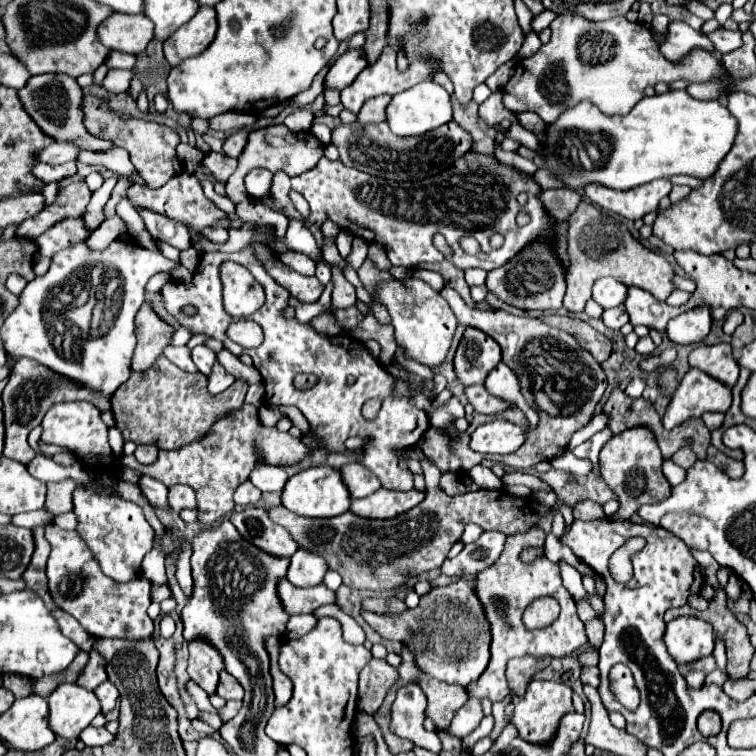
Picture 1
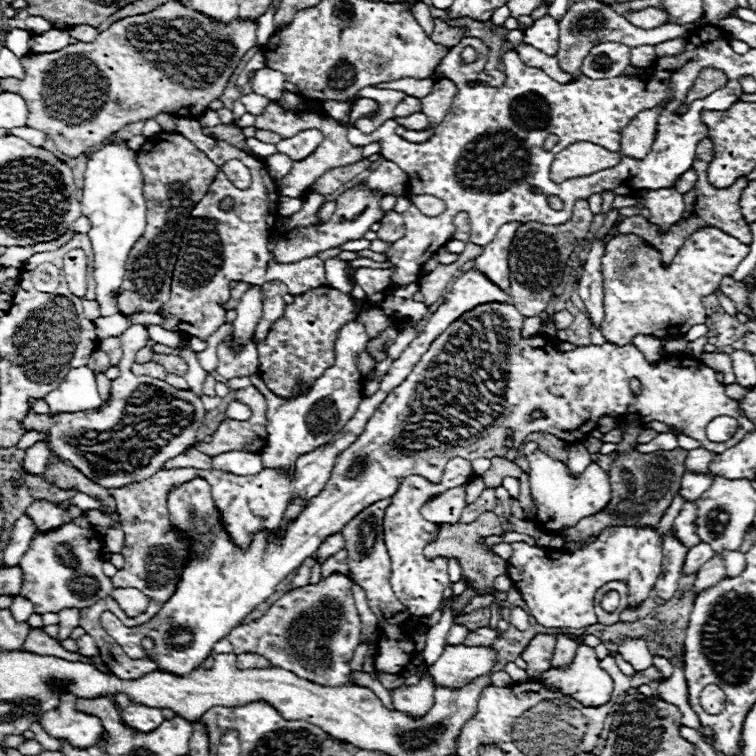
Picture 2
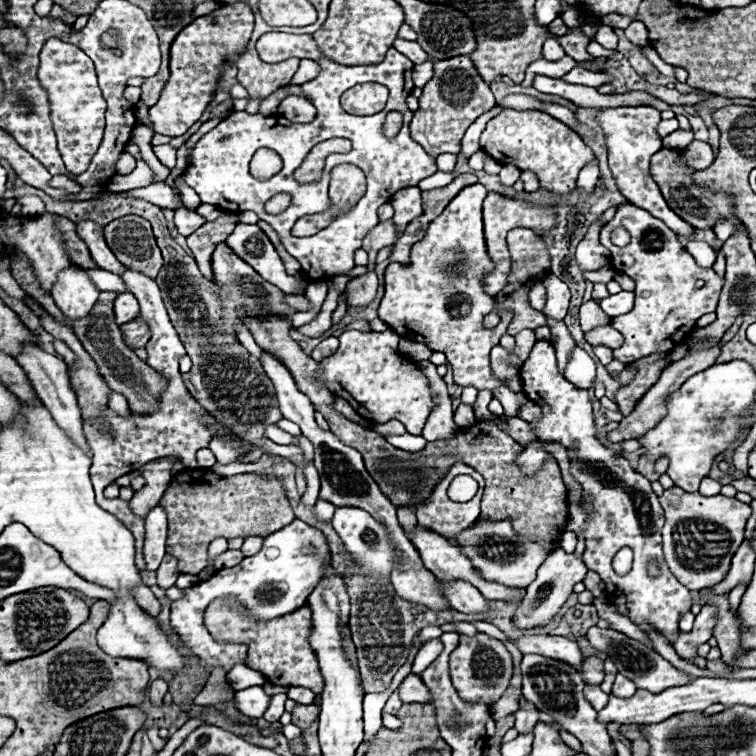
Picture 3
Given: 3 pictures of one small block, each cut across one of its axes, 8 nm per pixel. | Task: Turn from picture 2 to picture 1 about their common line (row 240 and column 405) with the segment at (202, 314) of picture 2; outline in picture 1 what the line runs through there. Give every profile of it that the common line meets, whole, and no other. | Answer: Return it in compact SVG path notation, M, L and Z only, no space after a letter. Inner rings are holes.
M474 150L466 152L460 160L456 160L450 168L438 172L436 180L432 176L426 180L406 180L394 182L384 178L374 178L354 168L344 166L340 160L330 162L322 158L320 164L296 178L284 176L284 172L276 172L272 180L270 200L264 204L272 210L278 210L286 216L300 218L306 222L322 224L324 220L336 222L342 230L348 230L354 236L360 236L368 242L378 242L386 248L392 266L418 266L420 262L442 262L442 254L432 244L434 234L442 234L450 246L454 248L452 262L466 270L466 268L482 268L494 270L504 266L508 260L514 258L514 248L524 250L534 242L548 242L556 258L560 260L564 274L568 274L568 254L566 254L566 222L554 222L546 208L542 206L540 194L542 188L536 184L534 176L524 174L512 166L498 162L494 156L484 156ZM290 190L300 192L306 202L310 204L310 216L302 218L300 212L290 202ZM520 192L528 194L528 202L524 212L530 214L530 224L520 228L516 224L516 214L522 210L516 196ZM426 220L450 220L444 222L426 222ZM476 230L476 240L480 244L480 252L476 256L466 254L460 248L460 240ZM502 234L504 244L500 248L490 246L490 236Z

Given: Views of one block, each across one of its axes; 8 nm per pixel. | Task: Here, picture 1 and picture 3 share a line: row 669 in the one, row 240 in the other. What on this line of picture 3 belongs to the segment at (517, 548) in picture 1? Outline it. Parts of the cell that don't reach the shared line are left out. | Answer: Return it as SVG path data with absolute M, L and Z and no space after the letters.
M488 192L488 196L484 198L484 234L486 234L488 256L496 264L496 270L492 274L488 274L484 280L484 288L490 296L496 296L508 284L508 276L512 270L512 260L510 260L510 252L506 243L508 230L530 228L536 232L540 232L540 230L550 232L556 226L556 220L558 220L558 206L554 206L554 204L548 204L548 202L534 204L534 202L526 202L526 200L518 200L518 198L508 198L498 192Z

